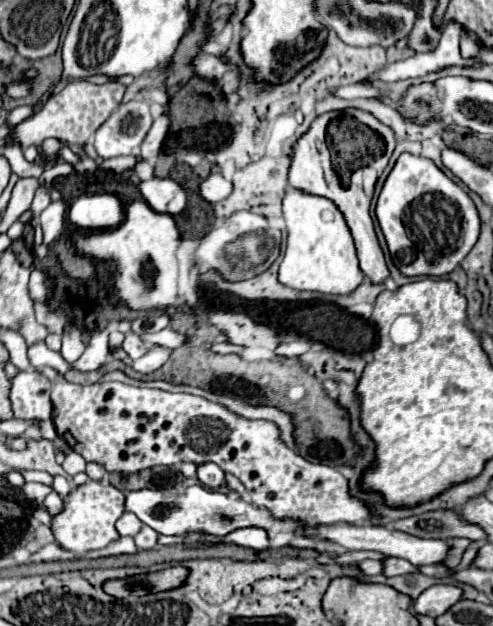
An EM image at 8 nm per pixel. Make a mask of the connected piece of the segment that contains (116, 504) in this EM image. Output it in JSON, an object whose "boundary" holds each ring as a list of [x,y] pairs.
{"boundary":[[[88,480],[86,484],[74,488],[70,496],[64,500],[64,512],[52,518],[52,532],[56,540],[72,552],[98,550],[120,538],[114,524],[122,514],[124,514],[124,492],[110,484]]]}

